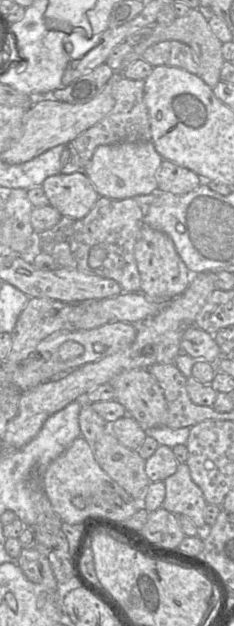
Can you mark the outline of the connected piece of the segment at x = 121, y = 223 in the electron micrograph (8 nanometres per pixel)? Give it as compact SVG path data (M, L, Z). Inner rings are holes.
M100 196L90 212L81 219L62 216L50 230L38 234L38 244L42 252L52 256L60 265L90 274L110 278L120 284L123 292L141 292L141 275L135 258L135 245L144 225L145 208L134 198L109 199Z

